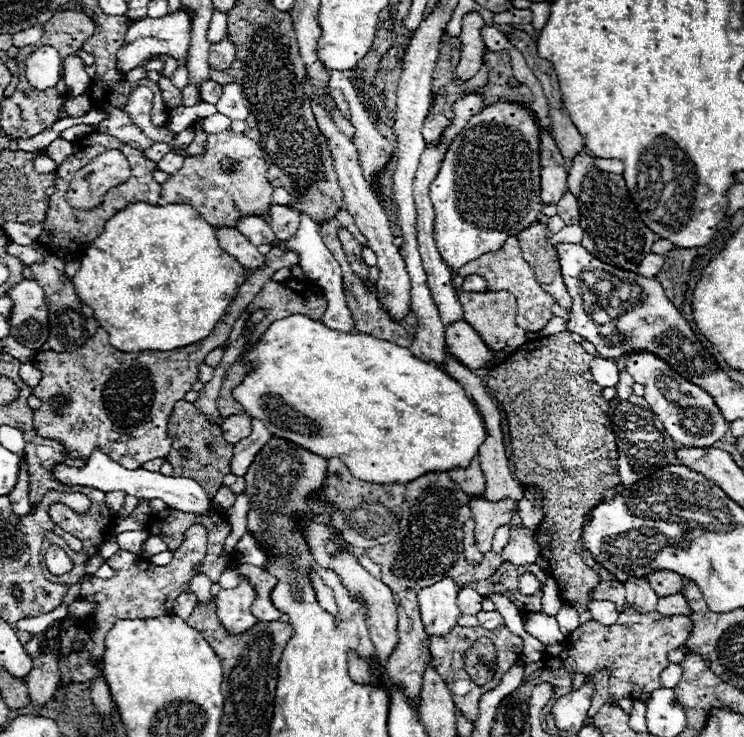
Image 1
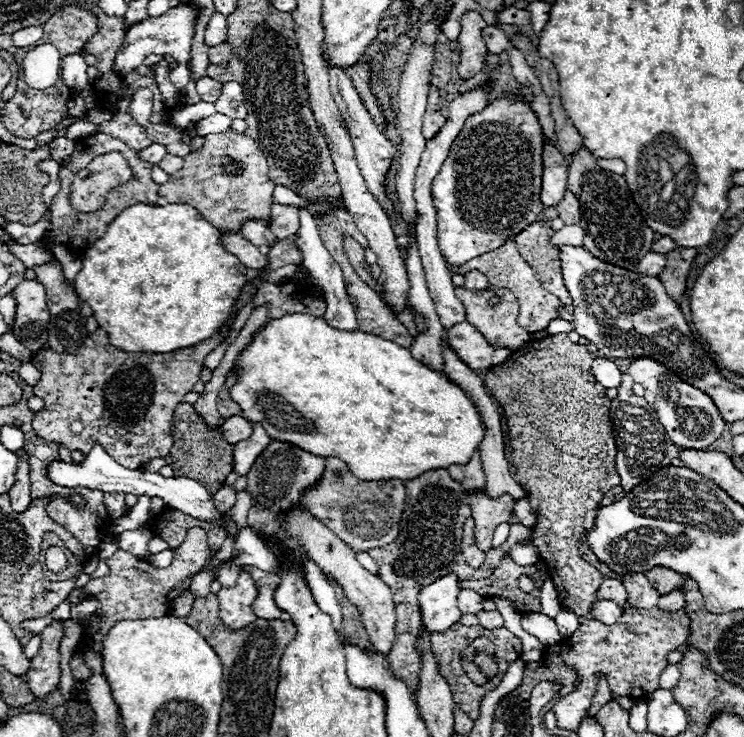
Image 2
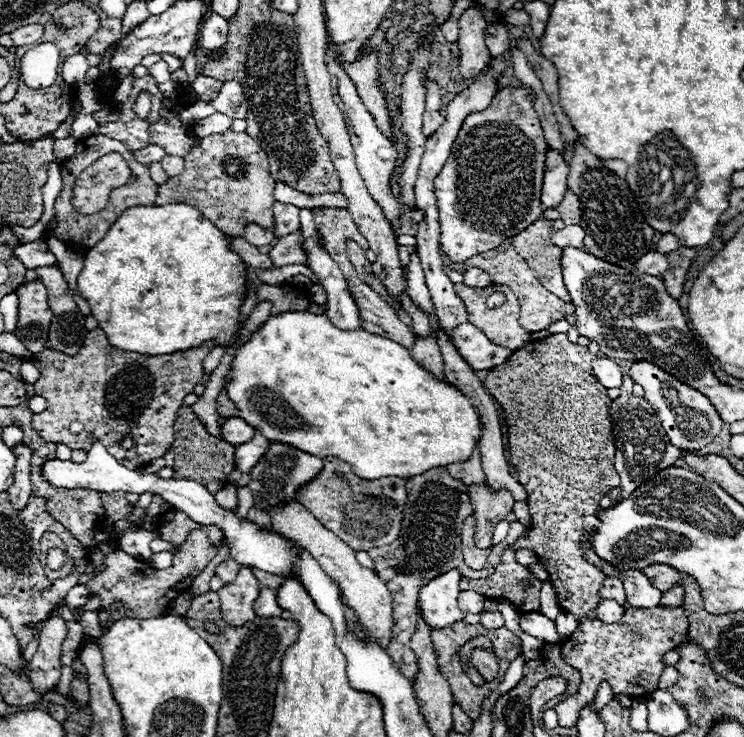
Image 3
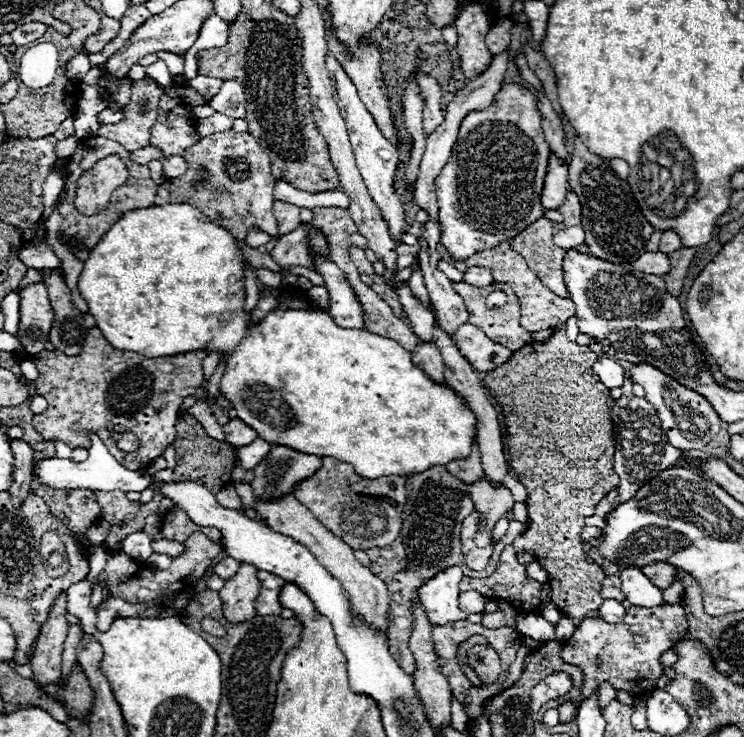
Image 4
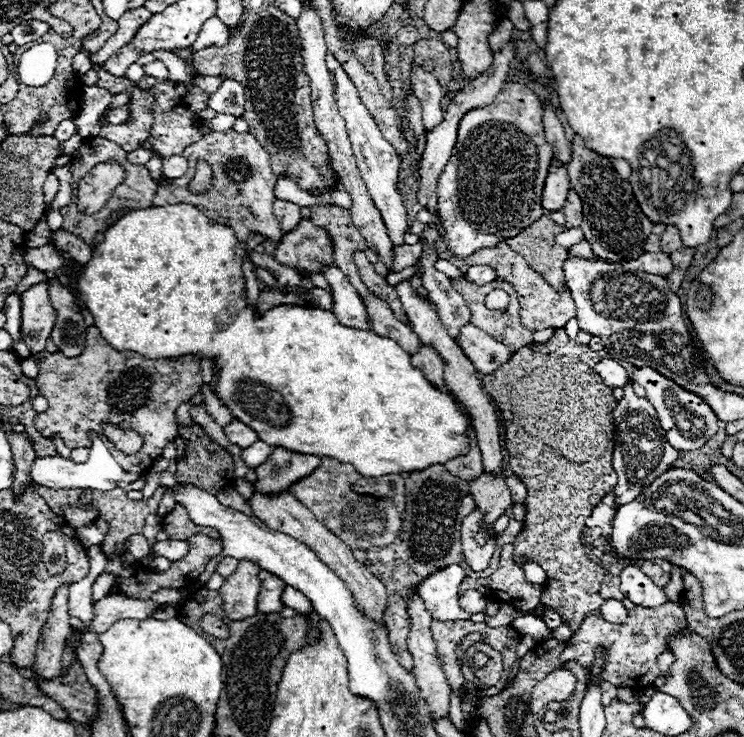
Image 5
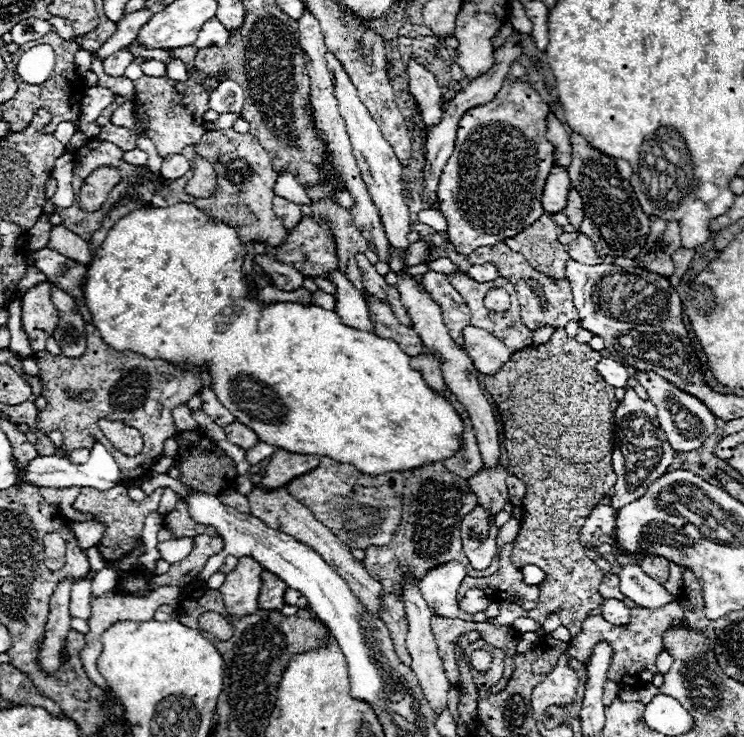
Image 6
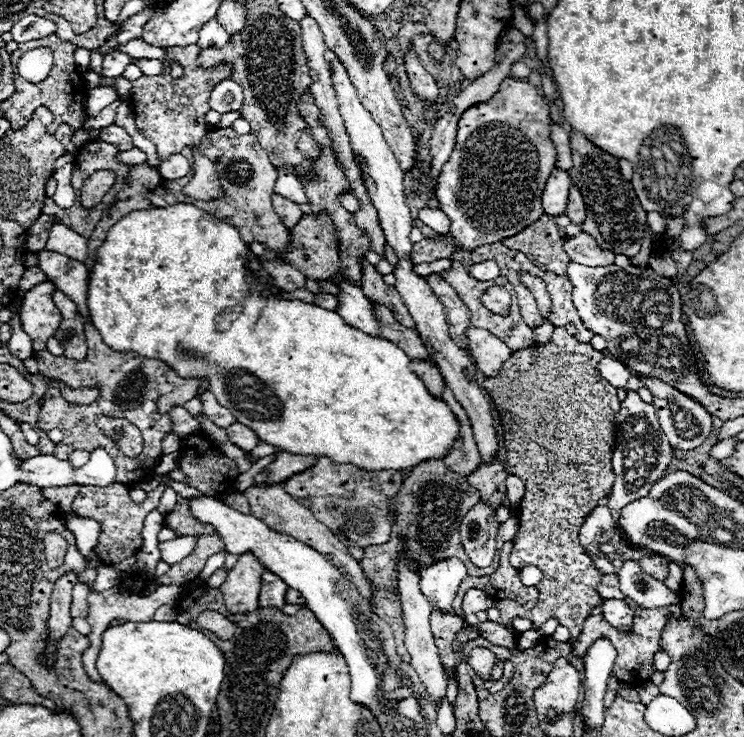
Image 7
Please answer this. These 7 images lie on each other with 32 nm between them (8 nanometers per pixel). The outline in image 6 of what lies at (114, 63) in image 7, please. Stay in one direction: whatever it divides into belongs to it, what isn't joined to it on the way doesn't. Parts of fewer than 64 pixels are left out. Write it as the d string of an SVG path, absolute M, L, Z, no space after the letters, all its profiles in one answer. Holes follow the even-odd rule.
M118 50L104 60L104 72L108 76L122 76L124 70L128 68L128 64L132 64L132 62L134 62L134 56L128 50Z

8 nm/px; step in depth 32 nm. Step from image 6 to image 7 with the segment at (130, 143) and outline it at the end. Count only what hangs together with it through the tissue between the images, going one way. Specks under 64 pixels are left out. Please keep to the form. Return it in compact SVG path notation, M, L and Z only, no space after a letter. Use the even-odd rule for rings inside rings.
M116 124L102 128L100 130L100 140L106 140L110 144L114 144L116 148L132 148L132 138L128 136L128 132Z

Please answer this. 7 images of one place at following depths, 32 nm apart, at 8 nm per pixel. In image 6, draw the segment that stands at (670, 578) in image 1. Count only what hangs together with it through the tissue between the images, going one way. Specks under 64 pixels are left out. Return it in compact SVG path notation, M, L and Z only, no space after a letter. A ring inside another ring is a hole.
M646 556L646 558L640 560L640 568L648 576L654 576L654 580L658 580L660 584L664 584L668 580L670 562L666 558L660 558L660 556Z

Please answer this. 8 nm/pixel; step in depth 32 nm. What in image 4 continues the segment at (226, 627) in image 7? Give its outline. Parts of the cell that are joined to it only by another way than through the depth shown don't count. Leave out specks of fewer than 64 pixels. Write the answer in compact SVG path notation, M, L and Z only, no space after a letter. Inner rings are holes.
M206 616L206 618L202 620L202 630L204 630L204 632L210 632L210 634L214 634L214 636L218 636L218 638L226 636L226 628L224 628L218 620L214 620L214 618L210 618L210 616Z

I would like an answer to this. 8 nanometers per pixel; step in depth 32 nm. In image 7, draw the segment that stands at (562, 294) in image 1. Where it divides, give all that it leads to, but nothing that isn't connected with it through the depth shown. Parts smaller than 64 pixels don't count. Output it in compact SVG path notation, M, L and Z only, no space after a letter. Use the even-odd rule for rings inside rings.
M544 214L534 224L524 228L518 236L502 240L502 244L524 252L542 270L550 270L562 276L570 264L570 256L562 248L562 236L564 234L560 232L560 226Z

